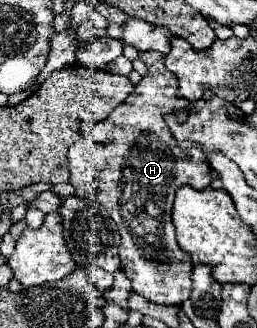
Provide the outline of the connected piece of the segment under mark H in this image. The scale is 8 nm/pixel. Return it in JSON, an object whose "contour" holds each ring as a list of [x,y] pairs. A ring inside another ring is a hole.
{"contour":[[[145,51],[145,53],[139,55],[139,59],[149,67],[149,75],[143,77],[143,79],[135,85],[133,92],[128,96],[123,105],[115,107],[113,113],[111,113],[107,119],[99,121],[89,135],[85,135],[83,139],[79,139],[75,145],[69,147],[69,171],[71,171],[69,183],[75,187],[75,195],[77,195],[77,197],[79,197],[79,195],[93,195],[103,207],[107,207],[107,211],[109,211],[111,217],[115,219],[115,223],[117,223],[117,227],[119,227],[119,231],[121,231],[121,247],[119,247],[121,269],[123,269],[125,275],[131,279],[133,291],[141,293],[145,299],[149,299],[149,301],[153,301],[153,303],[161,303],[161,305],[181,305],[181,303],[187,301],[189,295],[191,295],[191,267],[193,267],[193,265],[191,265],[189,255],[177,245],[175,227],[173,227],[173,223],[171,223],[171,207],[173,207],[175,191],[177,191],[181,185],[197,185],[197,189],[205,189],[205,187],[211,183],[211,177],[209,177],[209,171],[211,171],[211,169],[209,169],[209,163],[207,163],[205,155],[203,155],[197,147],[187,147],[187,149],[179,147],[177,141],[173,139],[167,123],[165,123],[165,115],[175,111],[177,105],[187,106],[190,102],[184,98],[179,98],[177,95],[177,79],[175,79],[175,75],[171,75],[171,71],[167,71],[167,67],[163,65],[163,55],[157,53],[157,51]],[[135,143],[157,143],[157,145],[155,145],[155,149],[151,149],[151,147],[137,147]]]}

